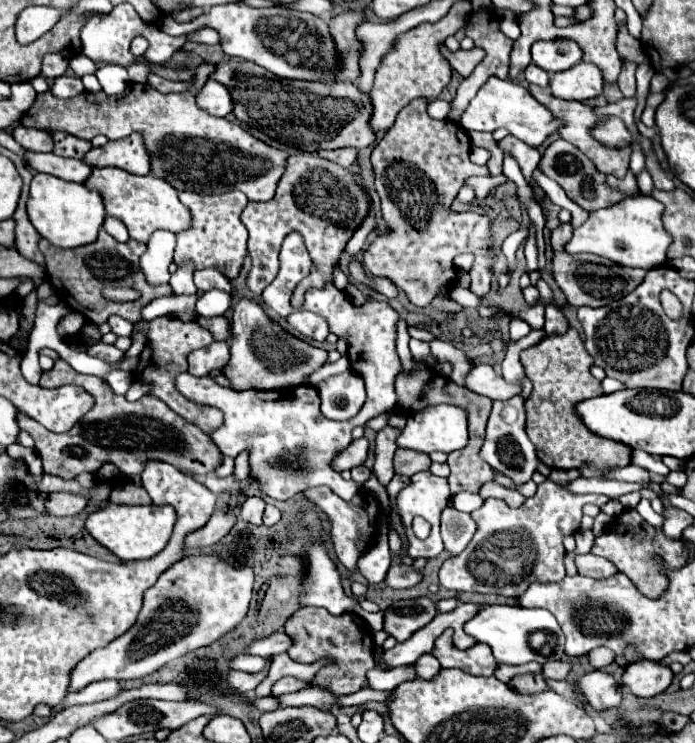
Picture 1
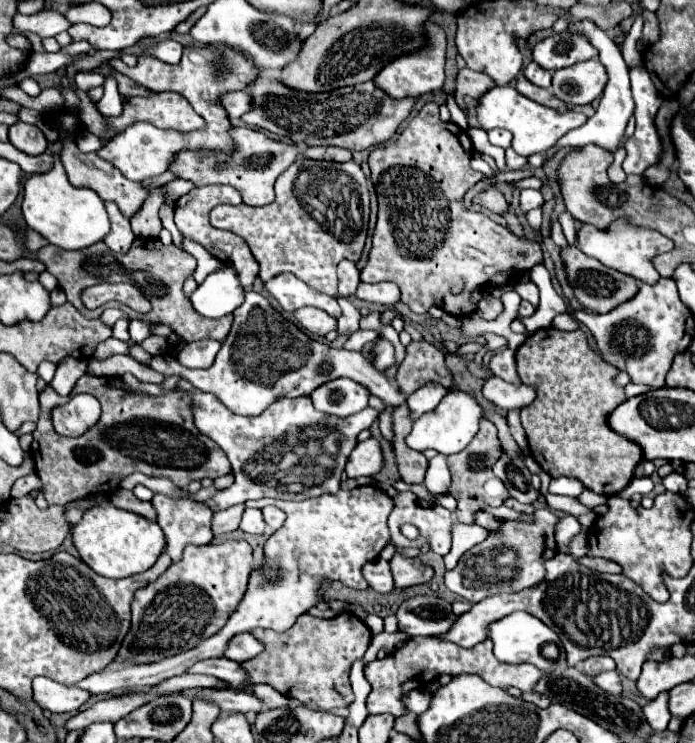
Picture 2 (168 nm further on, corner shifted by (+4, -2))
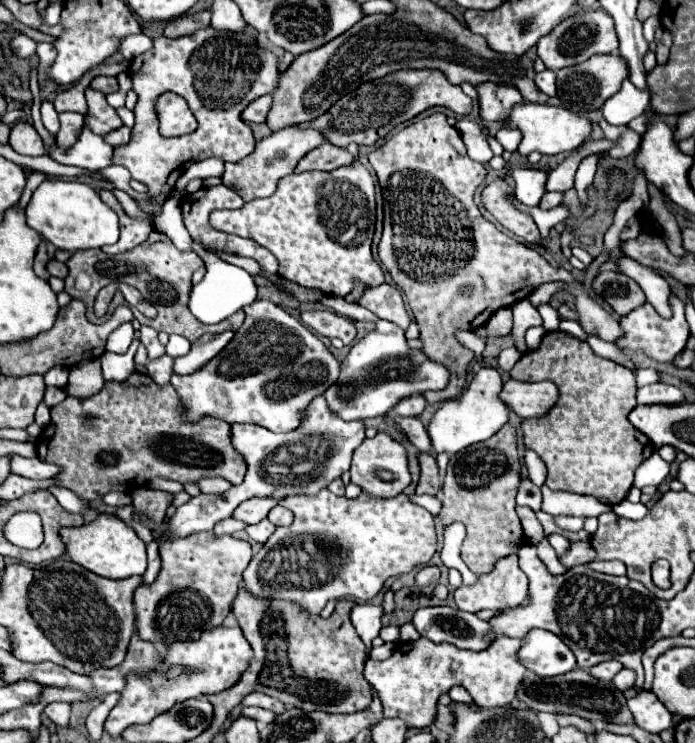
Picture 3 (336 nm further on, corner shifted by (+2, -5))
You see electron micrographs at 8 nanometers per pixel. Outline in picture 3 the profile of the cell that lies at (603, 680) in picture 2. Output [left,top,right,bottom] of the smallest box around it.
[613,668,635,692]

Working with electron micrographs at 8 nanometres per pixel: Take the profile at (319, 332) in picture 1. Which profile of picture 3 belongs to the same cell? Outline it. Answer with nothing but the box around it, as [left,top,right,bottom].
[301,310,355,344]

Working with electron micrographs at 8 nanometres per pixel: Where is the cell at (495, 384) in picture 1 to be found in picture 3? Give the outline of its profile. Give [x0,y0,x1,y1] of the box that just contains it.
[501,380,557,418]

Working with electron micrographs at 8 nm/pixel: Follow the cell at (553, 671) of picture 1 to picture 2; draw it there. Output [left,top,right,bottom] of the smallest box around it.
[365,637,543,717]

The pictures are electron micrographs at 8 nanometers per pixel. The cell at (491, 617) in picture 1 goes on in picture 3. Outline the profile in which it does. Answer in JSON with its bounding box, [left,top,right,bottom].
[517,628,577,678]

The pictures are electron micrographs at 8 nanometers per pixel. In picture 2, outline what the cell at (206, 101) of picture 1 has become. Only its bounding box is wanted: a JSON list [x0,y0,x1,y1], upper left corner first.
[223,91,253,117]

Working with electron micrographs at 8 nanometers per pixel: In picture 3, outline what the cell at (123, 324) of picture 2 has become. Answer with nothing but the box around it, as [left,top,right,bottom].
[107,322,133,354]

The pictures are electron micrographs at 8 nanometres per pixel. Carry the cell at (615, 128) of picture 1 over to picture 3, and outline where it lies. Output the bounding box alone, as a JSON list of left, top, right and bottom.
[601,80,649,126]

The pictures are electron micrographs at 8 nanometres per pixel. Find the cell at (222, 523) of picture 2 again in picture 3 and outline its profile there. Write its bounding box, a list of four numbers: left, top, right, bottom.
[233,498,279,524]

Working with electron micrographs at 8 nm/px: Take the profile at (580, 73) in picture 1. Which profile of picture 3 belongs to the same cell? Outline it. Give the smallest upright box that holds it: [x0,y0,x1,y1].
[557,54,627,114]

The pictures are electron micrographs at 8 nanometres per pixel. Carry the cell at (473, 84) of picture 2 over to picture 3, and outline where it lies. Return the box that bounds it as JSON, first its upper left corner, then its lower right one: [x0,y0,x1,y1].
[475,82,523,122]

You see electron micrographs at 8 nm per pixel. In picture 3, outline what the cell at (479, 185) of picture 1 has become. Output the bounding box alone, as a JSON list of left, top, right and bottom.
[545,140,601,192]

